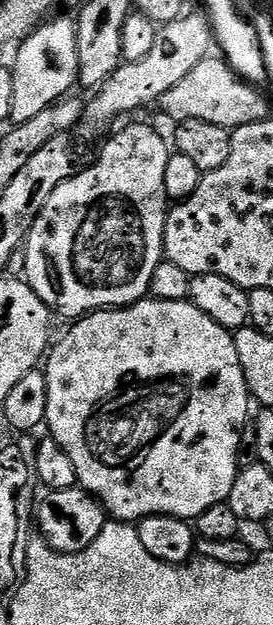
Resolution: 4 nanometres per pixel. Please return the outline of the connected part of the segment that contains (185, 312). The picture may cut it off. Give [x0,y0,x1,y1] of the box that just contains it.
[46,298,250,522]

